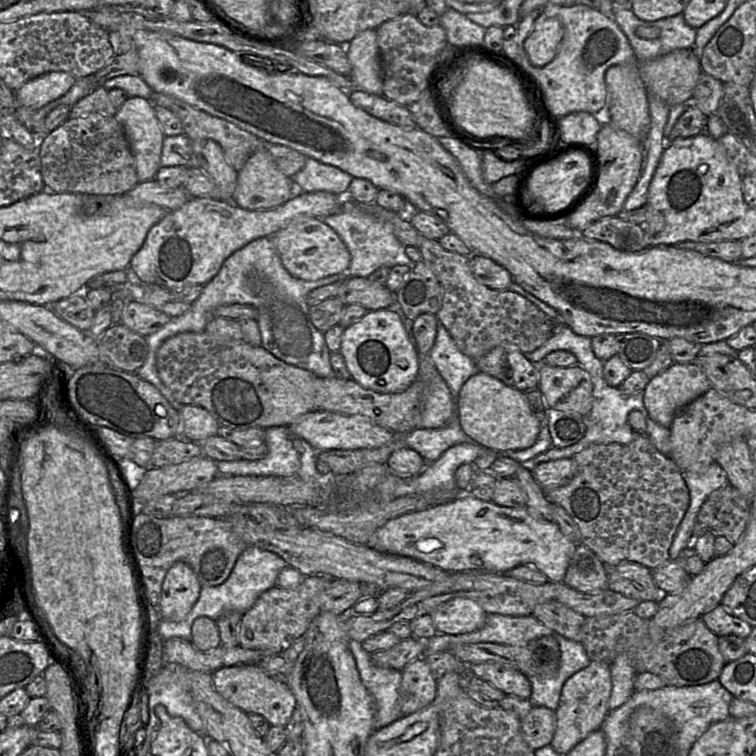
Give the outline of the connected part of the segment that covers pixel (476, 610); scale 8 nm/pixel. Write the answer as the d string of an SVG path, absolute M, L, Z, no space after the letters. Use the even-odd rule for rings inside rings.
M457 597L437 606L431 613L438 634L464 634L482 628L487 613L475 601Z

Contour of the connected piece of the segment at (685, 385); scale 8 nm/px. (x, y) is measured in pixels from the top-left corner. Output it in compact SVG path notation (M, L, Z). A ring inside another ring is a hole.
M674 362L668 368L649 379L643 390L644 406L655 422L669 428L678 411L709 388L711 388L711 383L697 363Z

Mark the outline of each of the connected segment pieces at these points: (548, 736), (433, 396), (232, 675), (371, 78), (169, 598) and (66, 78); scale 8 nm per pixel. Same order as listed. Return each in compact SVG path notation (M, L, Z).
M534 706L520 719L520 724L522 736L530 748L537 750L550 745L557 726L555 710Z
M420 355L418 378L422 381L421 428L439 428L453 420L456 401L430 355Z
M257 664L222 667L212 672L215 690L245 713L263 716L270 726L286 727L296 706L296 698L288 684L268 676Z
M375 29L357 34L347 45L346 54L351 64L350 79L355 89L372 95L383 95L383 70Z
M175 562L162 583L158 611L161 619L180 622L199 598L202 586L193 569L184 562Z
M53 71L29 80L14 91L16 104L37 110L64 96L76 83L70 73Z

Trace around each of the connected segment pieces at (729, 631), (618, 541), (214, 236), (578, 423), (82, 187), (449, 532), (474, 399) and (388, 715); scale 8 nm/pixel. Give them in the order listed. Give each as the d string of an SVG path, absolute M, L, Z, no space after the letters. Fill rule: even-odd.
M720 604L701 618L708 629L718 637L735 635L739 638L746 639L753 628L749 623L732 615Z
M641 433L638 438L626 444L609 443L609 444L591 444L582 451L574 455L576 463L576 474L574 478L566 485L547 489L545 495L553 503L563 507L570 517L574 520L581 532L581 543L592 550L596 556L605 564L606 567L616 566L622 561L639 563L650 570L653 570L667 561L670 561L669 550L672 545L676 531L689 506L689 491L683 478L683 472L679 469L673 459L660 452L651 442L645 433Z
M328 191L297 192L283 205L267 210L248 210L232 201L207 197L192 197L176 210L169 211L148 231L141 248L133 255L128 270L139 283L157 284L171 291L190 285L202 285L211 281L219 272L224 261L235 251L251 241L273 236L280 229L299 217L325 218L344 210L345 196Z
M554 408L544 410L552 447L564 448L577 443L585 434L585 417L577 412L566 412Z
M94 112L68 118L42 138L40 160L45 190L56 193L122 195L139 183L127 136L111 115Z
M466 492L452 501L389 519L370 536L367 546L382 553L408 556L448 572L476 570L505 574L517 566L528 565L545 574L549 581L561 583L577 544L561 532L556 522L532 515L527 507L504 507Z
M482 371L463 384L458 396L458 416L463 431L469 437L494 451L529 448L540 432L539 415L533 411L525 392Z
M362 643L360 653L359 675L375 699L374 728L378 730L403 716L399 705L402 672L393 668L375 666L371 661L371 654L363 649Z

